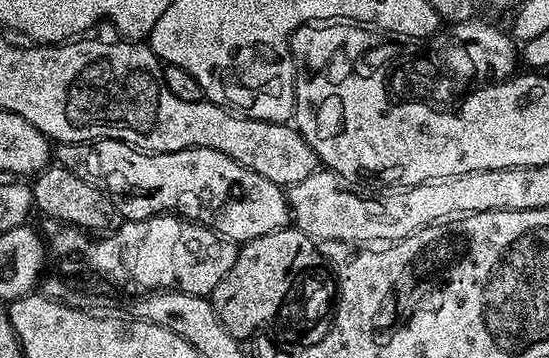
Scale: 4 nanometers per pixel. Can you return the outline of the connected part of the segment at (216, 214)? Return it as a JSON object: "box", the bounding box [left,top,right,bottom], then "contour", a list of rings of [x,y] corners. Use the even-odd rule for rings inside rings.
{"box":[130,146,291,244],"contour":[[[195,146],[167,154],[147,154],[134,149],[130,154],[130,220],[153,218],[167,212],[177,212],[186,220],[197,220],[223,238],[230,238],[239,244],[256,240],[273,230],[281,230],[291,221],[286,190],[224,156],[224,152]]]}

